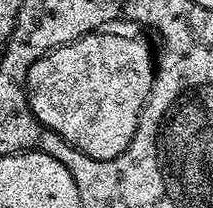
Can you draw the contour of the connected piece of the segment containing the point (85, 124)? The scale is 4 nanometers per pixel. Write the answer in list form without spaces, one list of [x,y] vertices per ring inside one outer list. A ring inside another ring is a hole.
[[[100,30],[82,36],[72,44],[63,44],[33,62],[27,75],[27,101],[33,114],[49,130],[69,142],[81,154],[98,160],[117,158],[129,146],[139,125],[139,115],[147,105],[155,81],[156,61],[153,48],[143,40],[118,36],[115,30]]]

